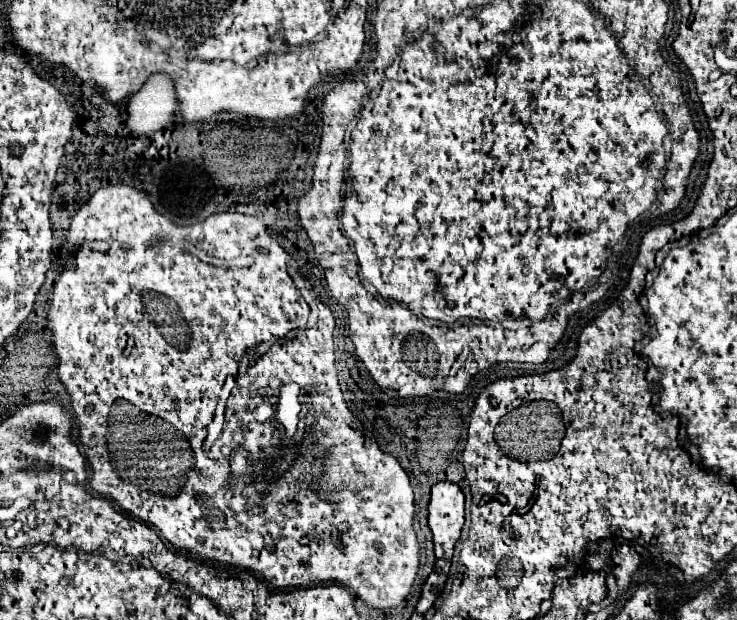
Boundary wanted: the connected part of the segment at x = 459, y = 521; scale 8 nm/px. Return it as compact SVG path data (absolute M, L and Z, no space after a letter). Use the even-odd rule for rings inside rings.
M436 482L430 490L428 526L434 540L434 570L448 574L454 544L464 526L464 494L454 482Z

